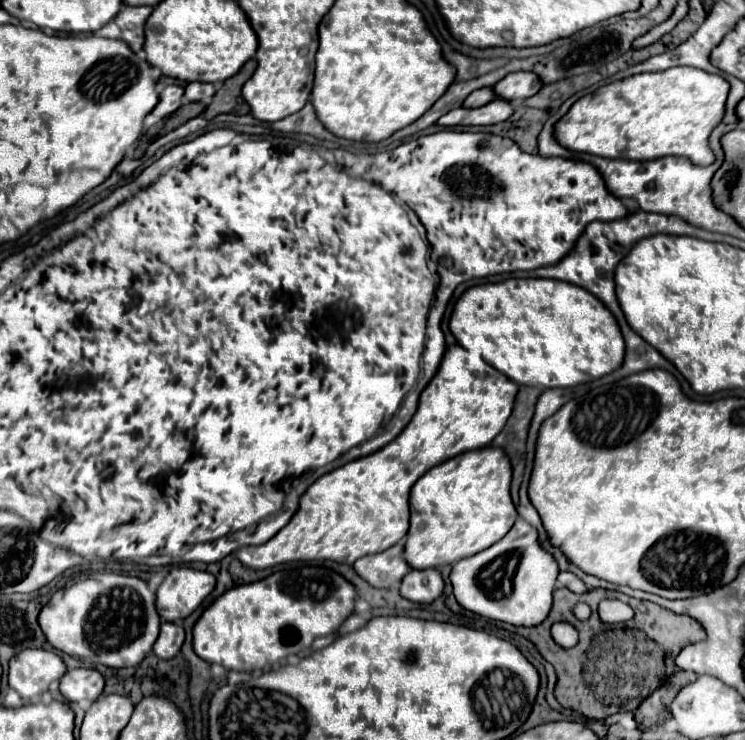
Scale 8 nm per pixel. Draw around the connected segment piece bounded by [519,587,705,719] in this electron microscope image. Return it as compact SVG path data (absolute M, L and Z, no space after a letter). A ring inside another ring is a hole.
M563 587L555 589L553 609L551 609L549 617L531 629L521 627L519 633L525 635L529 641L533 641L537 645L537 649L541 651L541 655L555 667L557 677L559 677L557 687L555 687L557 701L565 709L579 711L591 719L605 719L605 717L621 713L621 711L635 711L641 705L641 701L649 693L659 689L663 679L667 677L665 651L673 651L671 655L677 655L683 647L705 639L705 631L697 619L693 619L689 615L677 615L665 607L659 607L657 603L635 601L619 591L609 591L609 589L591 589L585 595L573 595L569 589L563 589ZM607 597L621 599L635 607L637 613L627 623L633 629L629 629L625 623L607 625L607 623L597 621L597 605L601 599L607 599ZM579 601L585 601L591 605L593 615L589 621L577 621L573 615L571 609ZM555 621L567 621L579 631L579 643L575 647L563 649L561 645L557 645L553 641L551 625ZM587 645L591 645L591 647L587 649ZM581 657L583 657L583 663L581 663Z

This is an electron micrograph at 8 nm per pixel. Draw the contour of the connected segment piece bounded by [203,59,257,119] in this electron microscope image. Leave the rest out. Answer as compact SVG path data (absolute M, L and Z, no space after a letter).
M249 59L237 75L233 75L229 81L223 81L223 85L219 87L219 91L215 93L211 105L203 111L205 119L213 119L219 113L237 113L237 115L247 115L249 113L249 105L241 99L241 87L243 83L253 75L257 67L255 59Z

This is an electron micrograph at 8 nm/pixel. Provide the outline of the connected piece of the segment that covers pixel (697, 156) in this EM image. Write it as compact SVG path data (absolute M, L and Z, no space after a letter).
M671 67L661 73L641 73L605 85L597 93L575 101L567 115L557 123L555 139L567 149L609 159L659 159L667 155L683 155L689 157L695 165L711 165L715 161L715 155L709 147L709 135L723 119L727 93L729 83L725 77L693 67Z

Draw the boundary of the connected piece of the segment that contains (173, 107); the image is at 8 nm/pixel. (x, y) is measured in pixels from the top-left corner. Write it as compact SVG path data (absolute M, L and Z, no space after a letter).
M169 85L161 91L161 99L157 103L157 107L153 109L153 115L163 119L163 117L169 117L171 113L175 113L181 105L183 105L183 87L179 85Z

